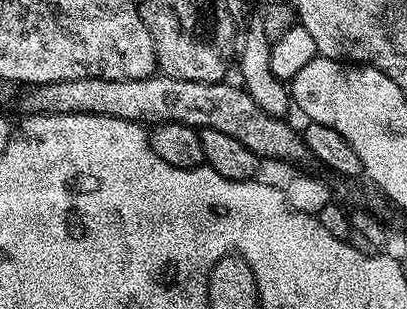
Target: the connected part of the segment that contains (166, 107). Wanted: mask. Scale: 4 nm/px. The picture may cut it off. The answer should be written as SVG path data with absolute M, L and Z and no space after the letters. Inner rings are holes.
M156 74L149 78L133 78L132 80L114 80L113 78L77 78L65 82L53 82L52 84L36 84L33 90L27 90L23 96L24 113L37 116L48 116L49 114L85 114L91 112L95 116L108 116L109 118L121 118L134 124L154 126L157 124L168 124L177 122L187 124L190 128L212 128L229 134L229 138L237 138L241 146L249 146L255 155L267 160L284 160L287 164L299 164L303 159L308 159L309 153L302 135L295 132L286 123L282 116L265 114L257 102L247 93L247 89L238 83L227 84L220 82L210 84L209 82L189 82L181 78L169 78L162 74Z

